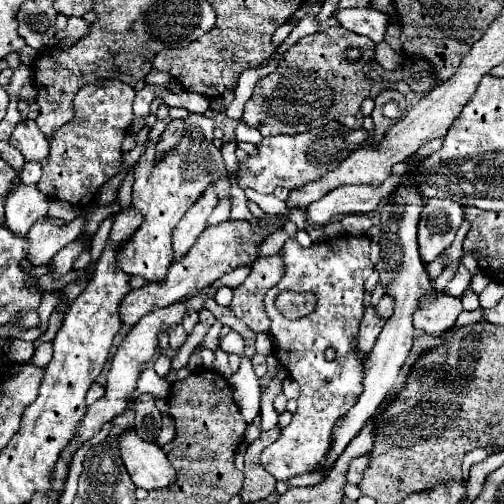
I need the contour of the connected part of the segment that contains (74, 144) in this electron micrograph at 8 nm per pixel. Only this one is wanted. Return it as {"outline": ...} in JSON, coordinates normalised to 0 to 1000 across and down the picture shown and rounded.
{"outline":[[[202,161],[198,169],[171,169],[151,185],[147,236],[103,264],[99,308],[83,323],[83,355],[75,375],[103,395],[123,395],[159,407],[171,387],[179,407],[194,375],[226,347],[238,343],[242,276],[266,236],[262,204],[270,181],[242,161]]]}

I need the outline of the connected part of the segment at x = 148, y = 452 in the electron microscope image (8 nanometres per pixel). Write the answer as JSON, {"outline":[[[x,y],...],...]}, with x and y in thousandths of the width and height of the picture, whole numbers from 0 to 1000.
{"outline":[[[250,851],[238,867],[238,907],[270,966],[290,974],[329,970],[349,954],[349,931],[310,879],[282,875],[266,851]]]}

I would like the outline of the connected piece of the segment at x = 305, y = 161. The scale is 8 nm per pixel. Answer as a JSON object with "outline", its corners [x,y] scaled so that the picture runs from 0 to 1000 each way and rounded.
{"outline":[[[667,240],[595,268],[524,272],[508,292],[508,308],[496,308],[488,319],[472,323],[472,367],[480,375],[496,371],[512,383],[544,383],[548,371],[599,371],[603,363],[639,355],[651,339],[663,339],[698,300],[706,300],[726,280],[726,272],[730,260],[694,256],[690,264],[690,252]]]}

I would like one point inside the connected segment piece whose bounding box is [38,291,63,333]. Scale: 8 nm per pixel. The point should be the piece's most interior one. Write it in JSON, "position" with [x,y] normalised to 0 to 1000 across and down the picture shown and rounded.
{"position":[97,595]}

